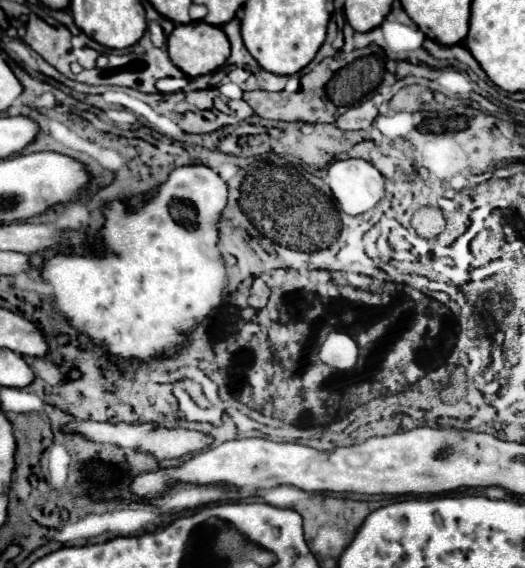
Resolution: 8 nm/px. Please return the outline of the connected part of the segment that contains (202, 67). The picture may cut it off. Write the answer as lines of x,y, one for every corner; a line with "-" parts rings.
198,20
198,22
178,24
172,30
172,34
168,36
168,54
170,54
170,60
188,78
196,78
202,74
210,74
226,64
226,60
230,58
230,42
228,42
228,36
218,26
212,26
204,20

